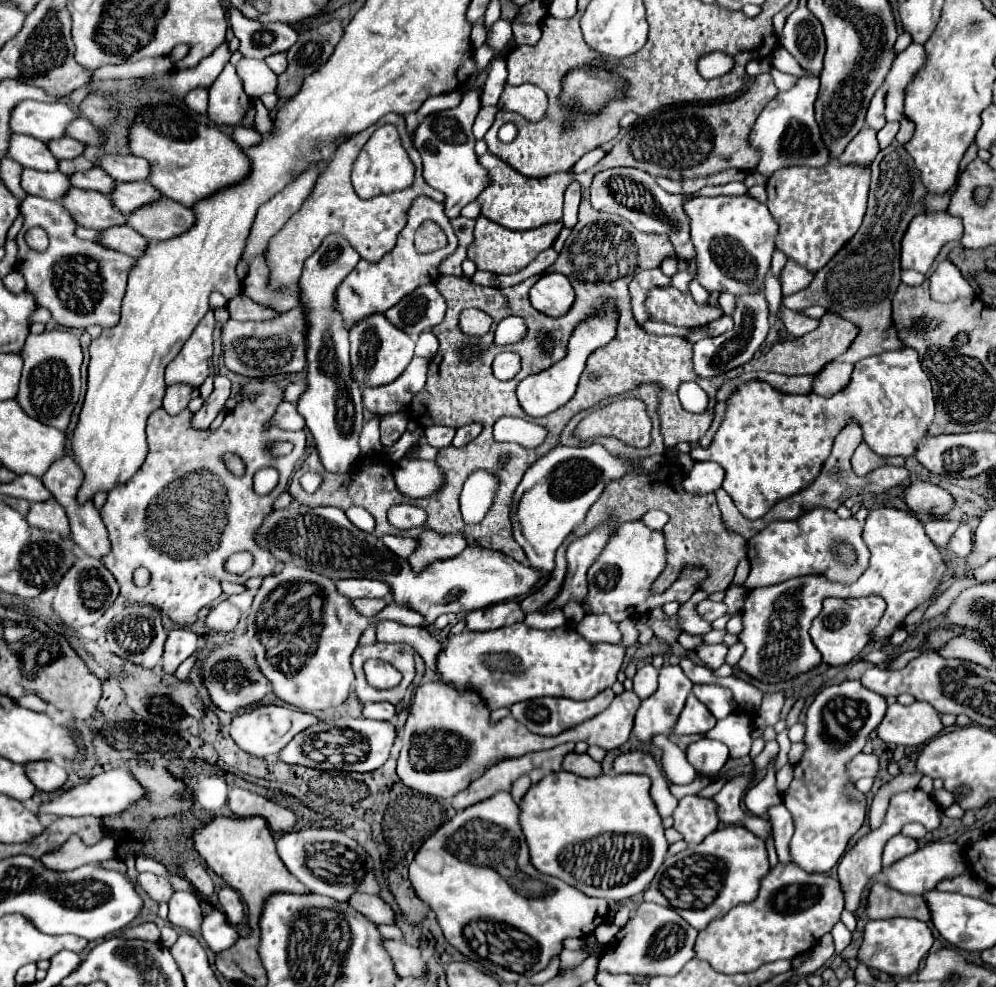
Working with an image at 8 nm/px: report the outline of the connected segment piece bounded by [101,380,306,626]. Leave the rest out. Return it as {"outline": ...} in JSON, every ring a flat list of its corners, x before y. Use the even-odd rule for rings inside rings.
{"outline":[[252,380,251,384,247,384,243,388,243,394,245,394,245,400,241,404,237,404,235,410,227,412,223,424,215,432,193,430,189,410,183,410,179,416,169,416,163,408,155,410,151,414,151,416,155,416,155,424,147,426,149,452,147,452,143,466,137,470,137,474,135,474,135,478,131,478,131,482,109,492,107,502,101,510,101,518,109,530,109,540,111,540,111,554,103,560,103,564,115,576,115,580,121,588,121,594,129,602,149,604,149,606,157,608,159,612,167,614,175,624,181,624,181,626,193,624,197,620,197,612,205,606,211,606,221,596,221,584,219,584,221,580,243,584,247,578,253,578,253,576,269,576,277,564,275,558,271,558,271,554,267,554,267,550,259,550,259,546,255,546,253,532,257,530,259,522,263,522,263,518,273,510,275,498,281,492,285,492,287,482,293,474,295,462,305,452,306,435,303,430,287,431,281,430,281,428,265,428,267,418,271,418,271,414,275,412,275,406,281,402,281,394,283,394,283,390,275,382],[251,392,257,394,255,402,249,402,249,398,247,398,247,394,251,394],[275,440,293,442,293,446,295,446,293,452,289,456,271,458,265,452,265,446],[223,452,235,452,237,456,241,456,241,460,247,466,243,478,233,478,225,470,225,466,221,462],[265,466,273,466,279,472,279,484,267,496,259,496,253,490,253,476,257,470,261,470],[153,504,157,504,157,512,155,512,153,540,151,540,149,508],[243,550,249,550,253,554,253,566,245,574,239,574,239,576,229,574,225,570,227,558,231,554,237,554],[139,566,145,566,151,572,151,582,145,588,137,588,131,582,131,574]]}

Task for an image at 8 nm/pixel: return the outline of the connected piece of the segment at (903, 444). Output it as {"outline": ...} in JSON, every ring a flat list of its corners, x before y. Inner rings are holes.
{"outline":[[903,348,899,352,883,352,871,358,865,358,855,364,851,382,837,392,837,396,824,398,814,392,807,394,783,394,772,388,767,382,749,380,727,398,725,416,717,428,713,442,707,448,691,448,693,460,713,460,725,468,723,490,733,498,735,506,745,518,761,518,767,514,779,500,801,492,813,482,819,474,825,458,831,454,835,436,847,426,847,422,857,422,863,431,863,440,879,456,913,456,917,444,925,438,927,426,931,424,935,402,931,392,931,382,921,370,917,352,913,348]]}

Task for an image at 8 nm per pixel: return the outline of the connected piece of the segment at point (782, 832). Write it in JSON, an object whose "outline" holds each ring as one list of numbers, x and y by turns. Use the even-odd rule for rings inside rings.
{"outline":[[777,804,777,806,771,806,767,814,769,814,771,826,773,826,773,838,775,838,775,846,777,846,777,856,779,856,781,862,791,862,791,858,787,854,787,846,789,846,789,840,793,836,791,812,783,804]]}

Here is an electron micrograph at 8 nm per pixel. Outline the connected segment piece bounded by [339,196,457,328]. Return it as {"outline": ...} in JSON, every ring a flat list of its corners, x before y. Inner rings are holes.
{"outline":[[419,196,419,198,413,200,413,204,411,204,411,208,407,212,407,224,399,232,395,248,391,252,387,252,379,262,359,260,357,270,353,270,343,280,343,286,339,286,339,308,343,310,343,318,347,318,347,328,351,328,351,324,355,324,355,320,365,318,367,314,389,310,403,296,407,296,409,292,413,292,417,286,435,282,435,278,439,276,439,272,437,272,439,262,443,258,447,258,447,254,451,254,455,250,457,240,455,240,453,232,449,230,449,244,445,248,441,248,437,252,431,252,431,254,417,254,417,250,413,248,413,234,415,234,415,230,425,220,433,220,437,224,445,224,447,230,451,226,449,218,445,216,445,206,441,202,435,202,435,200,427,198,427,196]]}

